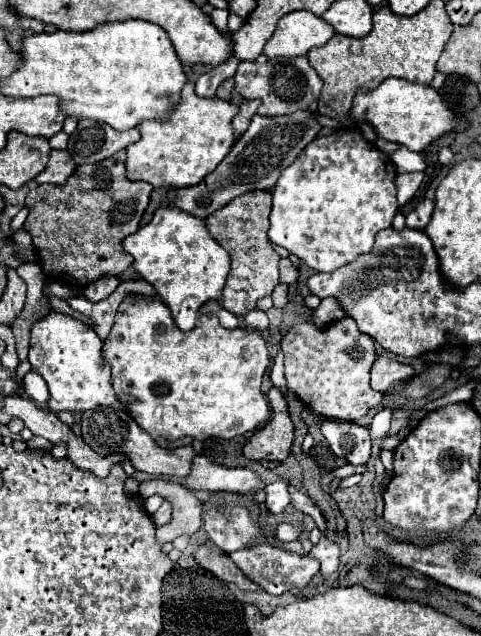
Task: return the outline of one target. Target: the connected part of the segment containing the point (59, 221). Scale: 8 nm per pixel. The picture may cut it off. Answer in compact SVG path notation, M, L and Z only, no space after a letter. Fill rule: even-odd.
M125 150L113 154L105 162L93 164L89 176L73 174L65 184L39 184L31 188L25 206L29 210L25 220L25 230L31 234L33 246L39 256L39 266L49 280L63 282L77 290L103 276L121 276L129 266L131 258L121 250L123 238L139 230L141 216L149 204L149 194L153 186L149 182L129 182L125 178Z

